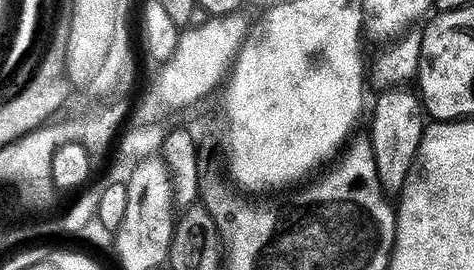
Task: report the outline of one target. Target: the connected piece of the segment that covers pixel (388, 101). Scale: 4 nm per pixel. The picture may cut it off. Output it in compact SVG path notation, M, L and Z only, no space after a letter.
M407 88L382 91L375 102L375 115L371 118L369 141L377 164L377 176L384 191L391 196L402 195L407 177L415 169L423 132L429 125L420 95L409 91Z

